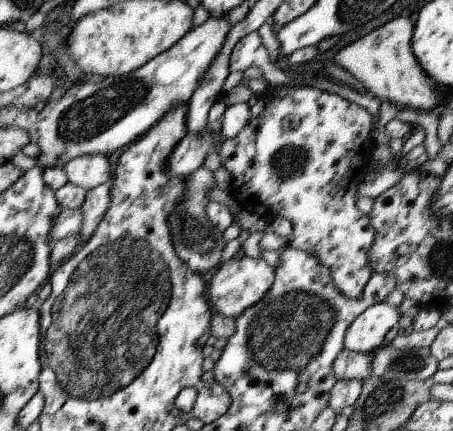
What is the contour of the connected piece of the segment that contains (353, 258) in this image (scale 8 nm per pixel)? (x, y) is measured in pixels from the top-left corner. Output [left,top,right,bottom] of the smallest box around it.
[219,84,375,298]

